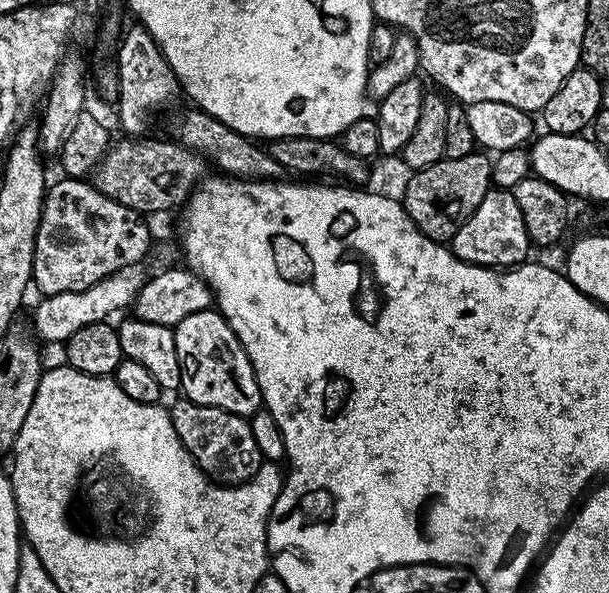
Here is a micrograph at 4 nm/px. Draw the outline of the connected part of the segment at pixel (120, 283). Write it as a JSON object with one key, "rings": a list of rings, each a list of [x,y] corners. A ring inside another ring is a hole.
{"rings":[[[140,265],[129,266],[118,274],[107,276],[99,280],[99,284],[91,284],[91,288],[83,288],[79,292],[63,292],[42,297],[37,311],[33,314],[33,326],[31,330],[42,343],[57,342],[64,344],[71,335],[79,332],[87,324],[95,324],[112,319],[116,310],[128,311],[137,298],[137,293],[145,283],[146,275],[141,274]]]}

